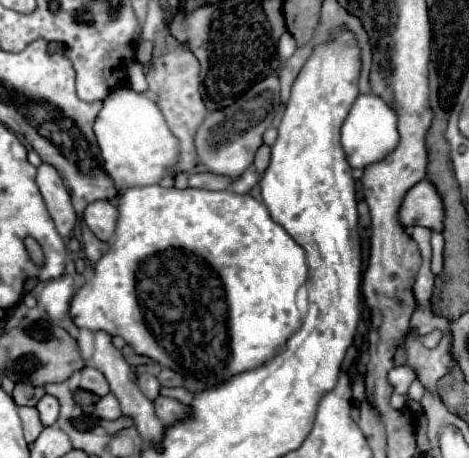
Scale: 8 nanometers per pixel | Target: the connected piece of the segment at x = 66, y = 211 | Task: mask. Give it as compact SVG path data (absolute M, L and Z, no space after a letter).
M40 164L38 166L38 178L36 184L40 188L40 194L44 198L44 204L56 224L56 230L60 236L68 236L76 224L76 212L70 202L70 194L62 184L62 178L58 176L56 168L52 164Z

